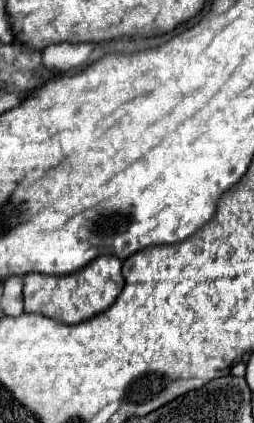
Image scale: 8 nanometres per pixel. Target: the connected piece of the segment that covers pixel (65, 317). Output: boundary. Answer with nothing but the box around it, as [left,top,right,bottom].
[23,257,125,325]

